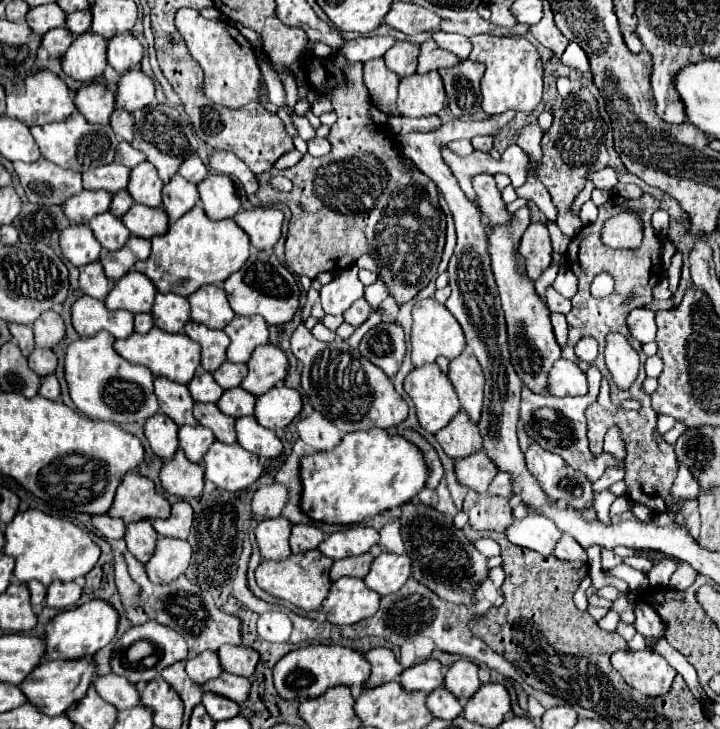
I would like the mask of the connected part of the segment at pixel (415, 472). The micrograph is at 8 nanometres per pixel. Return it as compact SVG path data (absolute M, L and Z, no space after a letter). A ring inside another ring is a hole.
M385 430L351 432L327 452L301 458L301 510L315 522L357 524L383 510L401 506L425 486L427 466L417 448L403 436L389 438Z

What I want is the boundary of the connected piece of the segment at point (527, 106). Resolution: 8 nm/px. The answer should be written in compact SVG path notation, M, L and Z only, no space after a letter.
M479 34L471 38L471 60L481 60L487 70L481 78L481 106L487 116L501 114L505 110L531 112L541 102L543 92L543 64L535 46L523 36L489 36Z

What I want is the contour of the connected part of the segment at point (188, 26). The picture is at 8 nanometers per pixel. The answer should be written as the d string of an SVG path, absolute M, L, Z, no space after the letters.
M187 8L175 14L175 26L183 36L191 58L201 66L205 74L201 88L209 102L237 110L253 100L259 100L261 68L259 68L253 44L245 36L241 36L241 32L235 26L221 20L205 20Z

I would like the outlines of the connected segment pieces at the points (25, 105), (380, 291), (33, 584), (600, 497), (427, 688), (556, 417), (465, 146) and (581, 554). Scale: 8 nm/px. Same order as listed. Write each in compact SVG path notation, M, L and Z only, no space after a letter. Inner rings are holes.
M49 70L27 76L21 84L17 84L13 88L11 94L7 94L7 116L15 118L27 126L43 126L47 122L65 120L73 112L75 112L75 104L69 98L69 88L65 86L65 82L59 76L55 76Z
M377 280L375 284L371 284L371 286L365 288L365 300L373 308L377 308L387 296L389 296L389 290L387 290L387 286L383 286L383 280Z
M31 580L31 582L29 582L29 590L31 590L31 604L33 604L33 606L41 606L43 600L45 600L47 588L45 588L41 582Z
M599 492L593 498L593 508L597 512L597 518L606 525L611 524L609 511L613 500L615 500L615 496L611 492Z
M425 660L421 664L415 664L407 670L403 670L403 674L399 676L399 684L407 690L407 692L433 692L435 688L443 686L443 670L441 670L441 662L439 660Z
M597 368L587 370L589 380L589 392L579 398L555 398L555 396L541 396L531 392L523 386L521 394L521 422L525 426L525 432L529 438L533 438L541 448L547 448L549 452L559 454L571 468L583 472L591 482L597 482L607 466L613 466L615 460L609 454L591 456L589 452L589 440L587 440L587 420L585 420L585 408L597 400L599 384L601 384L601 372Z
M456 140L448 144L449 148L460 156L467 156L474 151L474 148L468 140Z
M563 534L559 538L559 542L555 544L553 556L557 556L559 560L579 560L579 562L587 562L587 554L585 550L567 534Z

